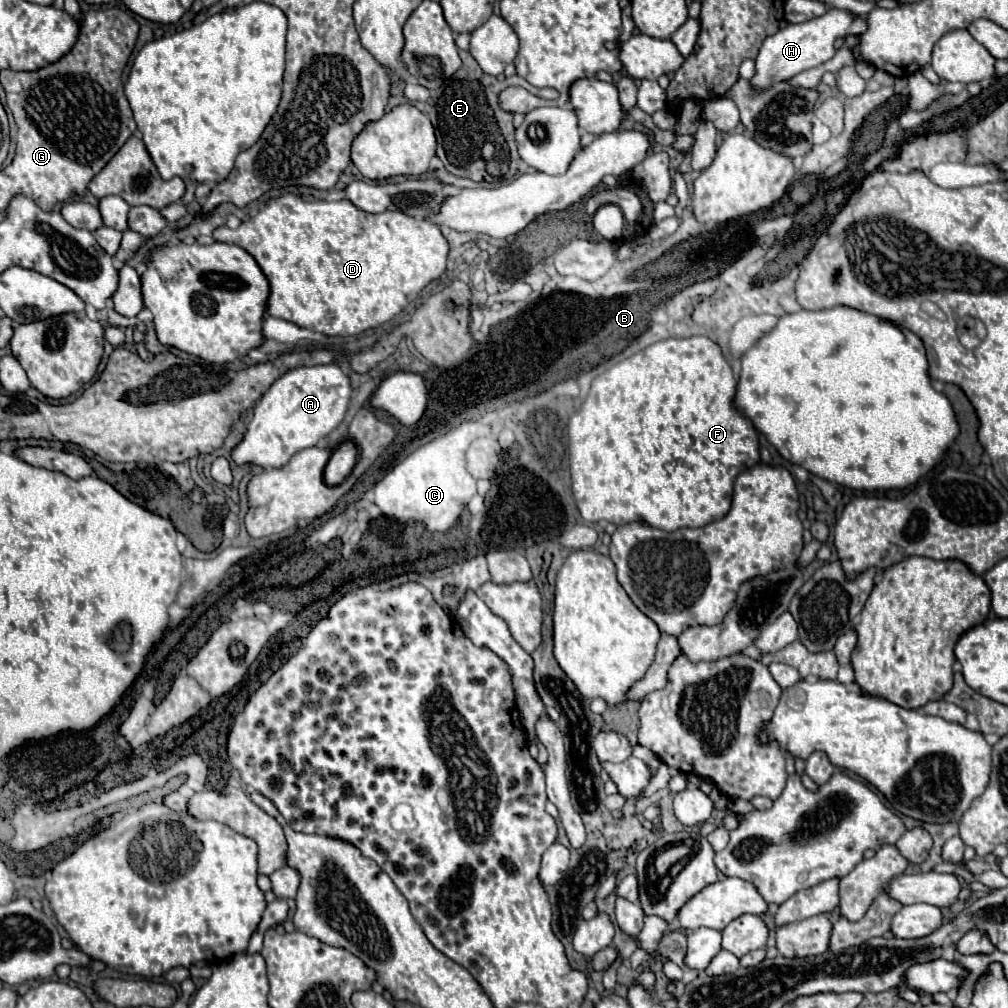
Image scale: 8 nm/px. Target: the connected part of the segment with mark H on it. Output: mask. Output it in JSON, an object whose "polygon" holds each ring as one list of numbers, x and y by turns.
{"polygon":[[829,8,823,16,811,18,801,24,783,24,783,28,777,34,769,36,763,42,759,56,755,58,757,74,751,78,751,82,757,88,769,88,803,70,819,66,834,57,836,53,834,42,837,38,861,36,863,30,867,30,867,16,855,14,851,10,841,10,841,8]]}

